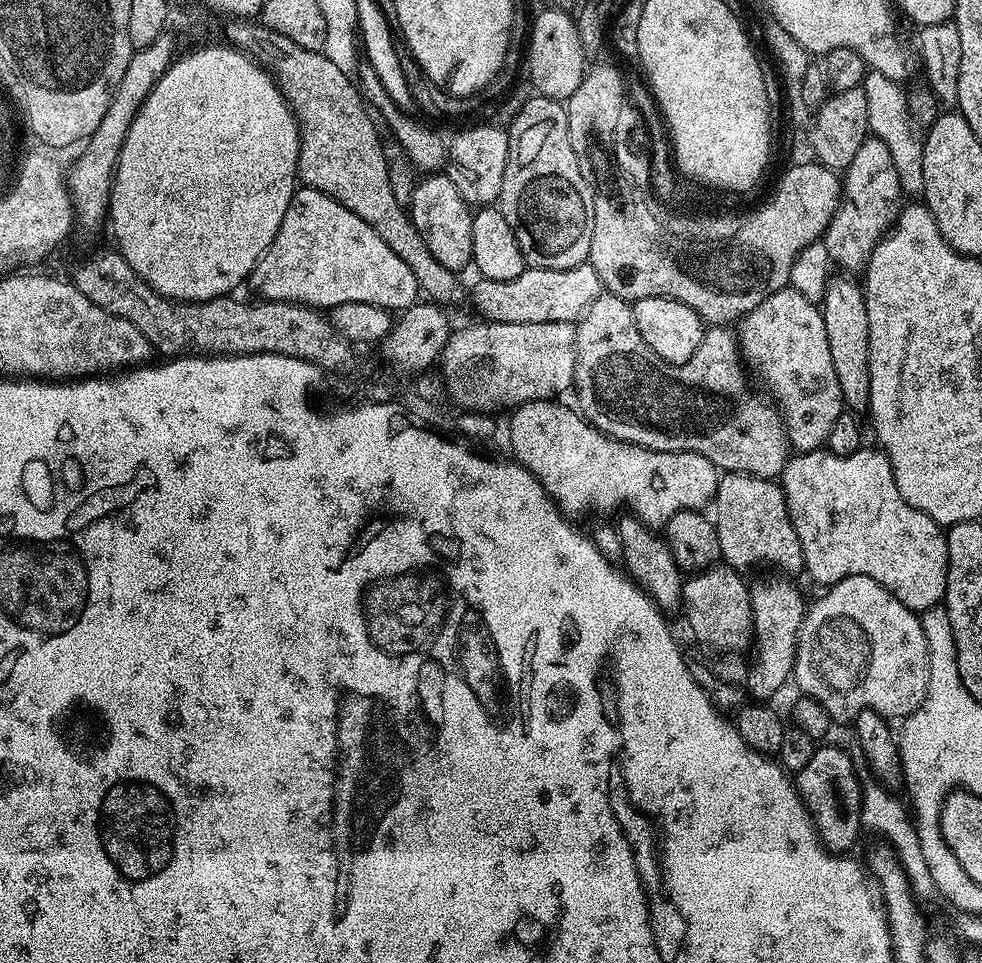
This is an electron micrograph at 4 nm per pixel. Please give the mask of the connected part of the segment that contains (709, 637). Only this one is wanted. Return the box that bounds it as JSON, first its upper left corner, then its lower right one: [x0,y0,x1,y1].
[683,562,754,654]

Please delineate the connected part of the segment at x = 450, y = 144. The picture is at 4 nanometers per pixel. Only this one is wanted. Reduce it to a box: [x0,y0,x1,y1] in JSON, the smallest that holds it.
[446,122,508,206]

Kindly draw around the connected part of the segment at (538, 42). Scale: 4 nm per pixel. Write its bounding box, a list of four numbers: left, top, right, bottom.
[526,8,586,102]

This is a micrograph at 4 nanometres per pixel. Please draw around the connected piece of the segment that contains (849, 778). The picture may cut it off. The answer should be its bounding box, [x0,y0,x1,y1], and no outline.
[794,743,863,854]

